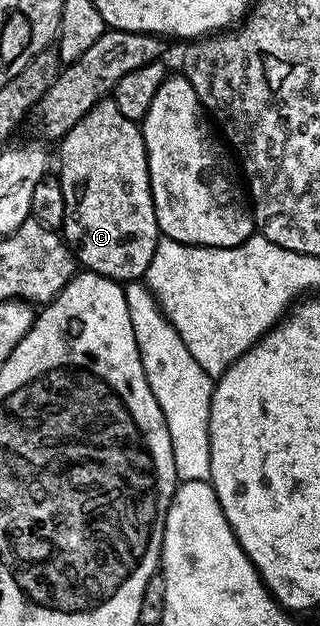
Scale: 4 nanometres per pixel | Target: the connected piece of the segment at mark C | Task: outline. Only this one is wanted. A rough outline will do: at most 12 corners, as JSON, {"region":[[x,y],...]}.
{"region":[[115,100],[59,142],[62,236],[141,280],[162,236],[148,152]]}

